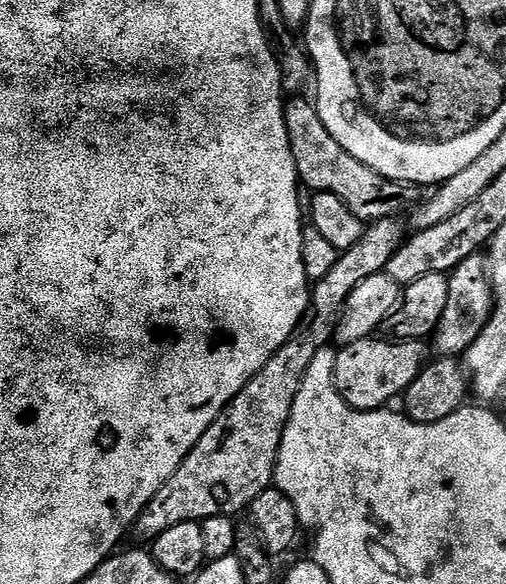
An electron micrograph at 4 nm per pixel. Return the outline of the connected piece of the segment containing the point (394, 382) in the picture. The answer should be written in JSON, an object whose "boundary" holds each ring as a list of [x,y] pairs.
{"boundary":[[[381,336],[355,340],[355,344],[347,344],[336,351],[333,359],[333,389],[339,392],[350,411],[377,412],[388,407],[392,398],[400,399],[405,389],[415,380],[415,376],[419,376],[422,366],[427,362],[425,350],[427,354],[426,343],[421,340],[386,340]]]}

